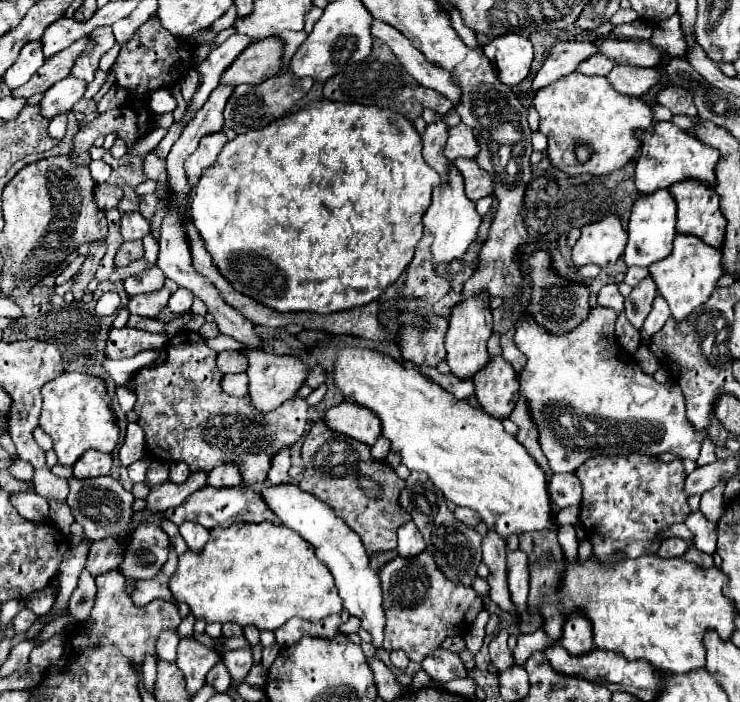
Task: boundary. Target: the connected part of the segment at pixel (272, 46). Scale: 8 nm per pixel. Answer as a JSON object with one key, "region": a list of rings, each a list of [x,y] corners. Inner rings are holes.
{"region":[[[279,36],[257,40],[225,70],[221,84],[261,84],[279,74],[283,66],[283,48],[285,42]]]}

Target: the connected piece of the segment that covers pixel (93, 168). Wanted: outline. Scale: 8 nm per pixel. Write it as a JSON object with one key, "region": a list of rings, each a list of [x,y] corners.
{"region":[[[92,160],[89,164],[91,176],[97,184],[102,184],[108,181],[112,172],[111,167],[103,160]]]}

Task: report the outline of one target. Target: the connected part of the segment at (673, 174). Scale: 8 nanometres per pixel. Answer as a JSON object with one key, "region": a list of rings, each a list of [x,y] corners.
{"region":[[[657,122],[655,132],[639,132],[643,142],[641,156],[637,158],[635,186],[643,194],[651,194],[659,188],[669,188],[675,182],[699,180],[707,186],[715,186],[715,166],[719,160],[719,150],[699,142],[689,132],[677,128],[673,122]]]}

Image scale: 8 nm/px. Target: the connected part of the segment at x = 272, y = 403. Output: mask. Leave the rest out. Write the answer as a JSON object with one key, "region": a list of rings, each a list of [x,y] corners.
{"region":[[[245,350],[243,351],[249,363],[249,394],[251,400],[255,402],[257,410],[271,412],[277,406],[281,406],[285,400],[293,398],[295,392],[307,382],[309,376],[309,366],[305,366],[301,360],[295,356],[277,356],[264,350]]]}

